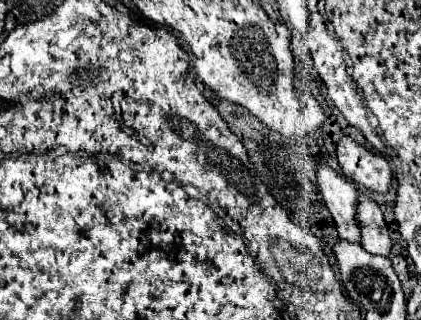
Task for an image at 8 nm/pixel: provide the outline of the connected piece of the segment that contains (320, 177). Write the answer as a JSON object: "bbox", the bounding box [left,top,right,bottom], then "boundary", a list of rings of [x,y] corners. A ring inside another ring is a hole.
{"bbox":[316,164,358,240],"boundary":[[[320,164],[316,168],[316,182],[336,222],[340,238],[358,240],[358,224],[354,220],[354,200],[358,196],[358,188],[354,186],[354,182],[326,164]]]}

